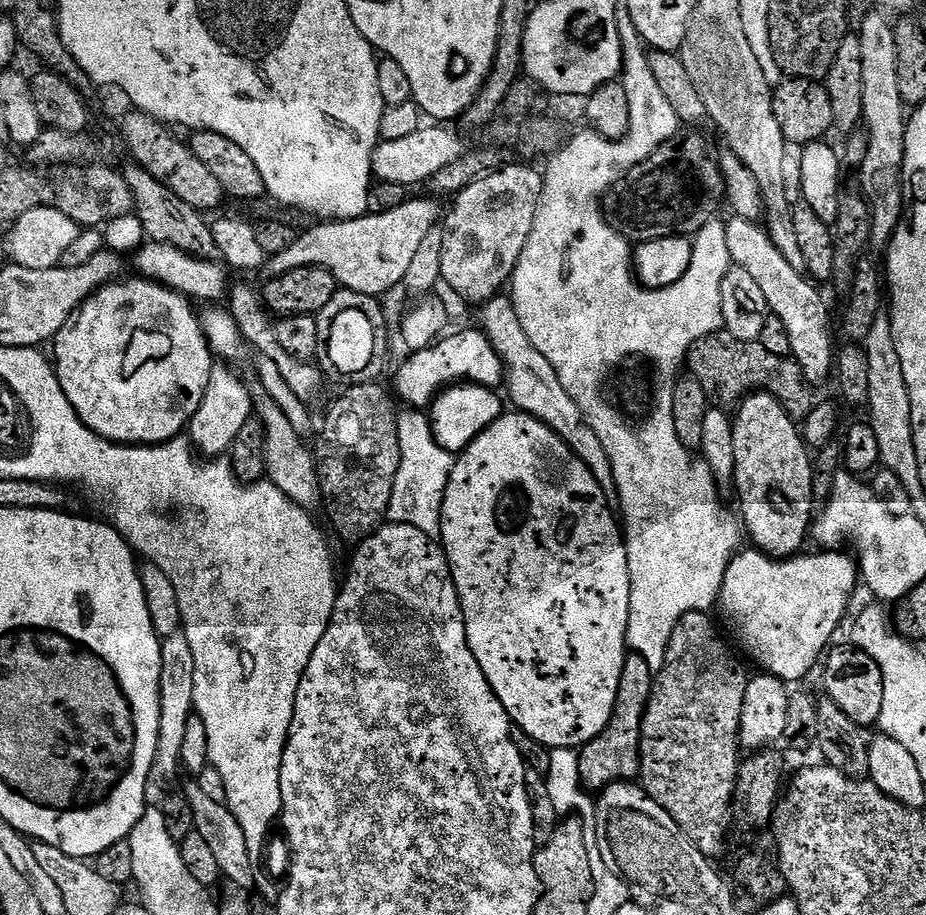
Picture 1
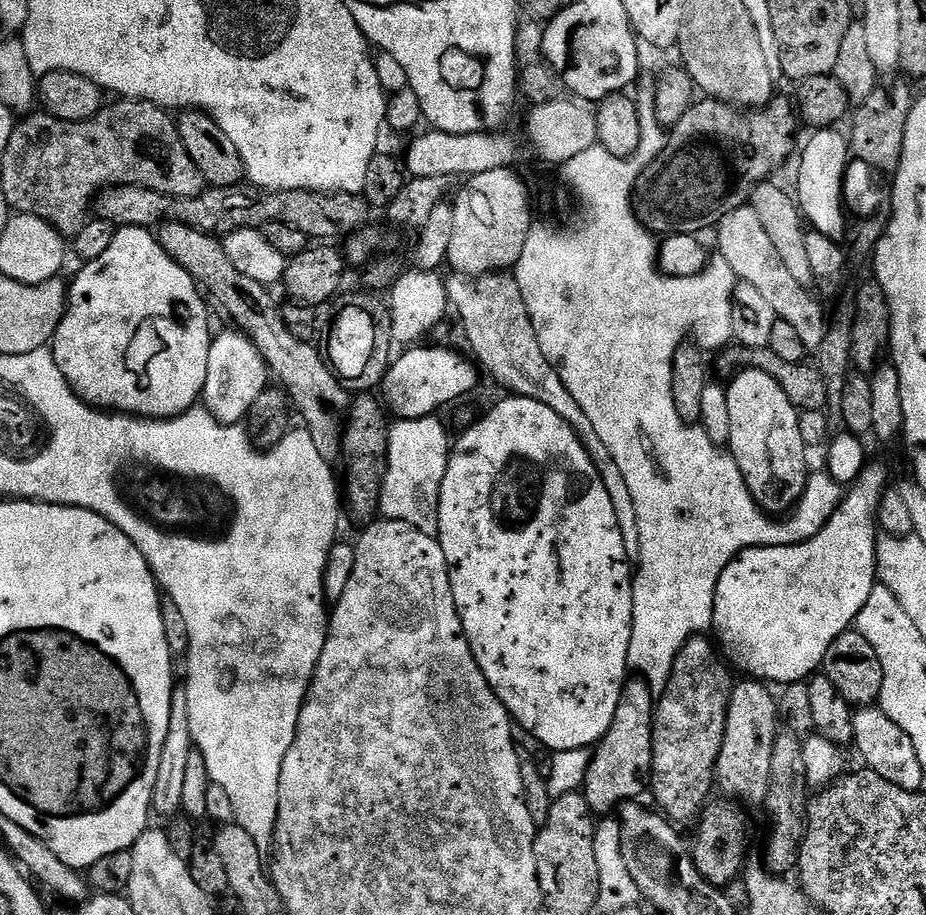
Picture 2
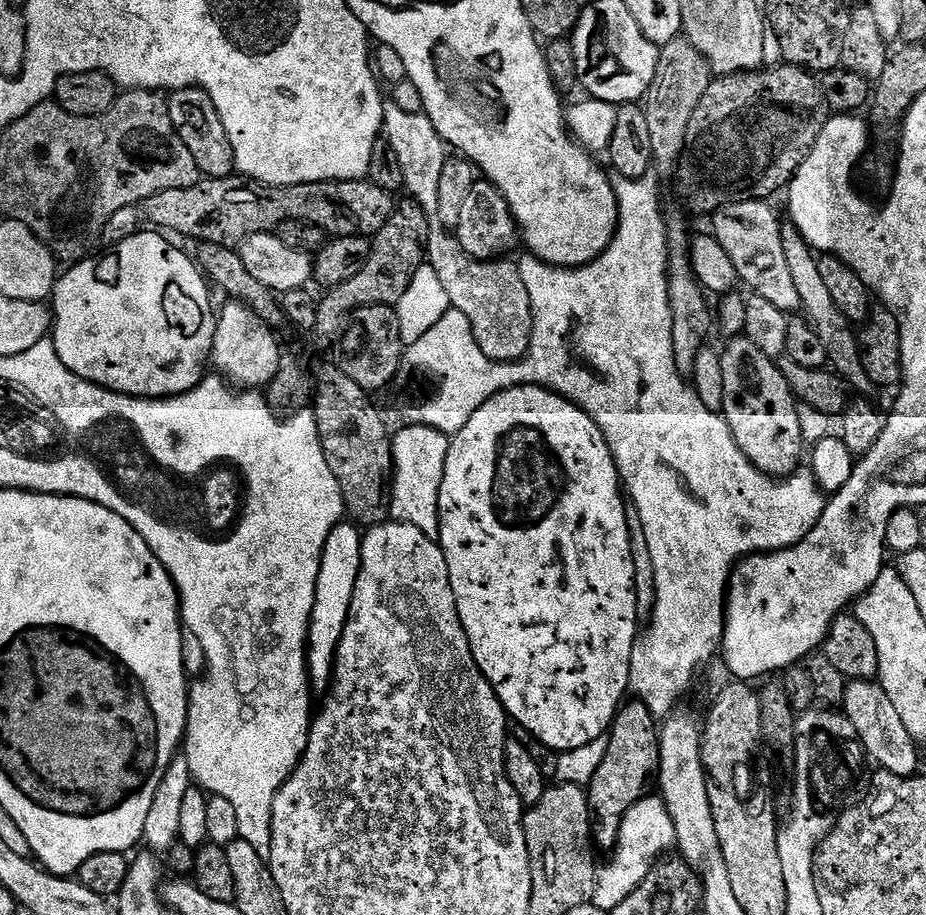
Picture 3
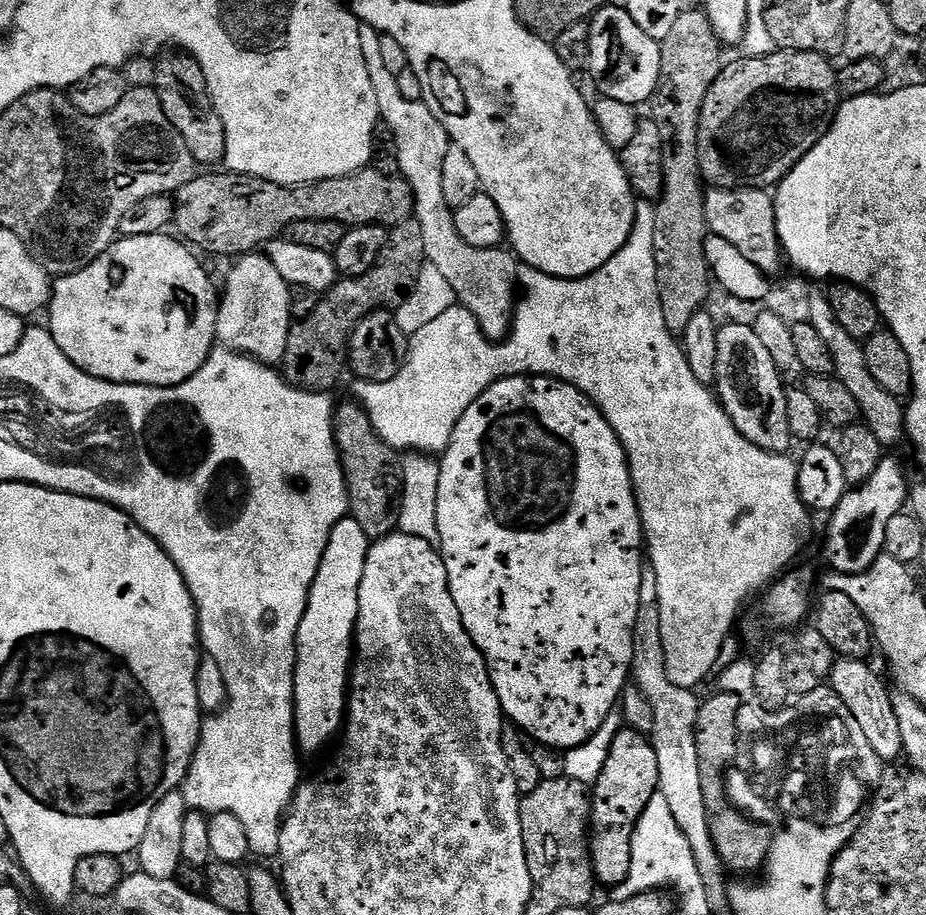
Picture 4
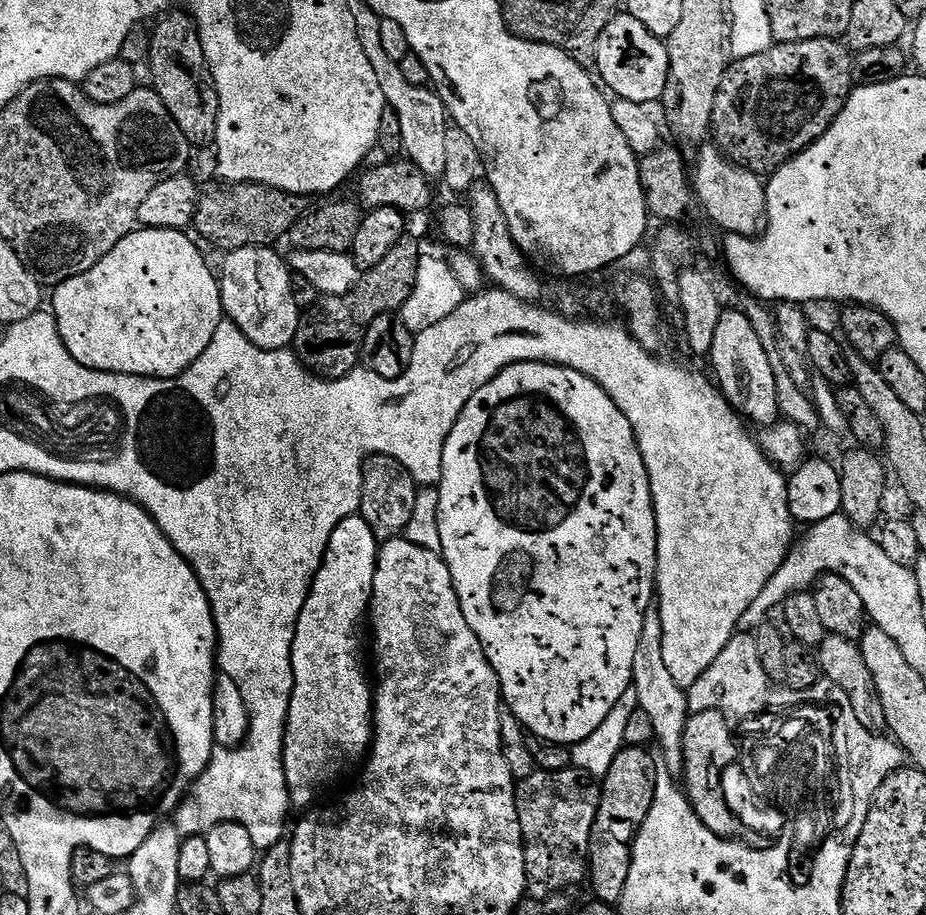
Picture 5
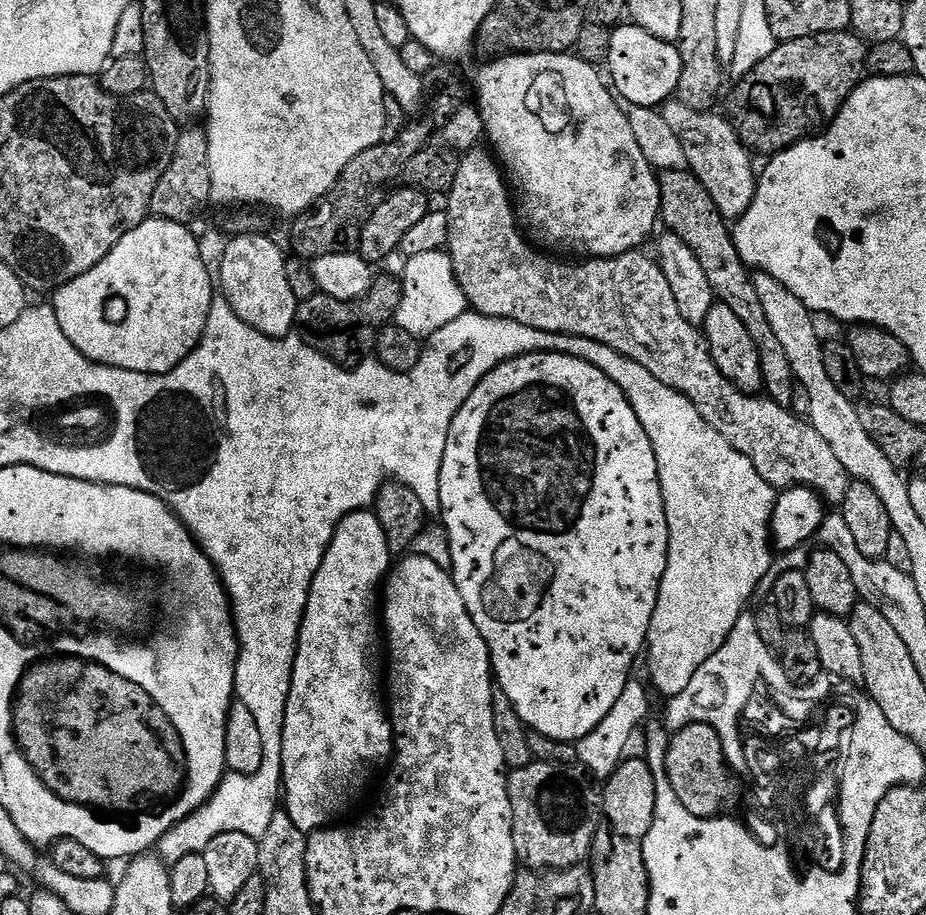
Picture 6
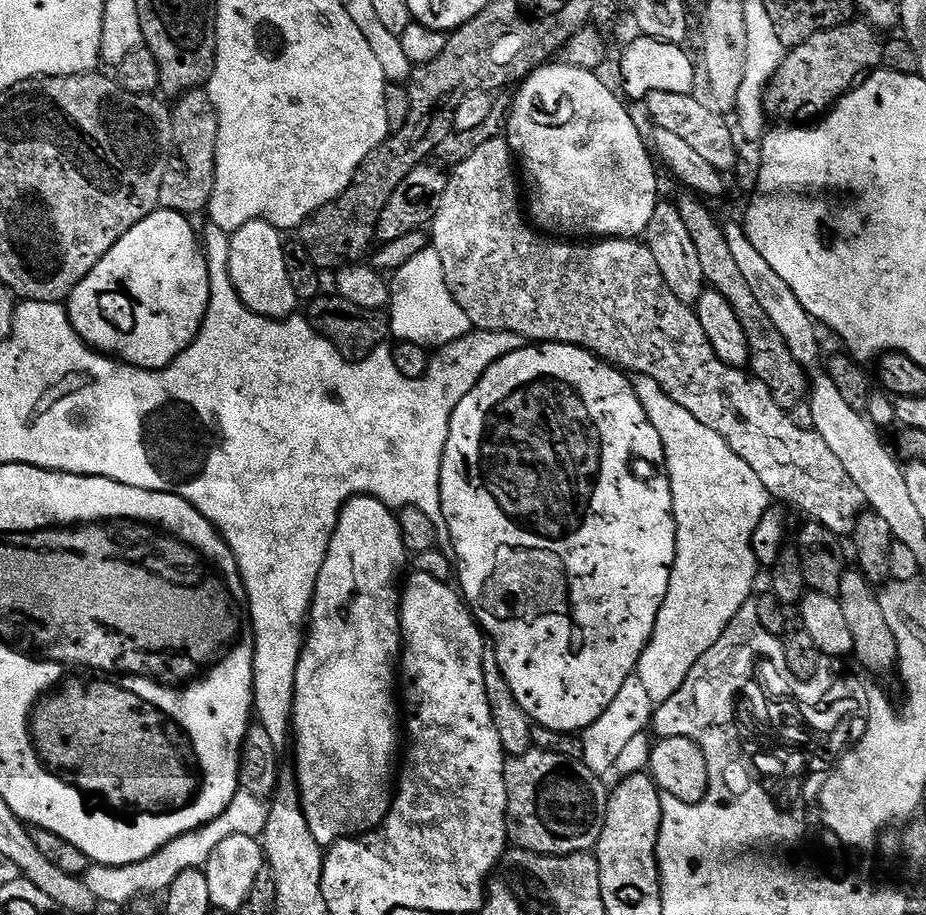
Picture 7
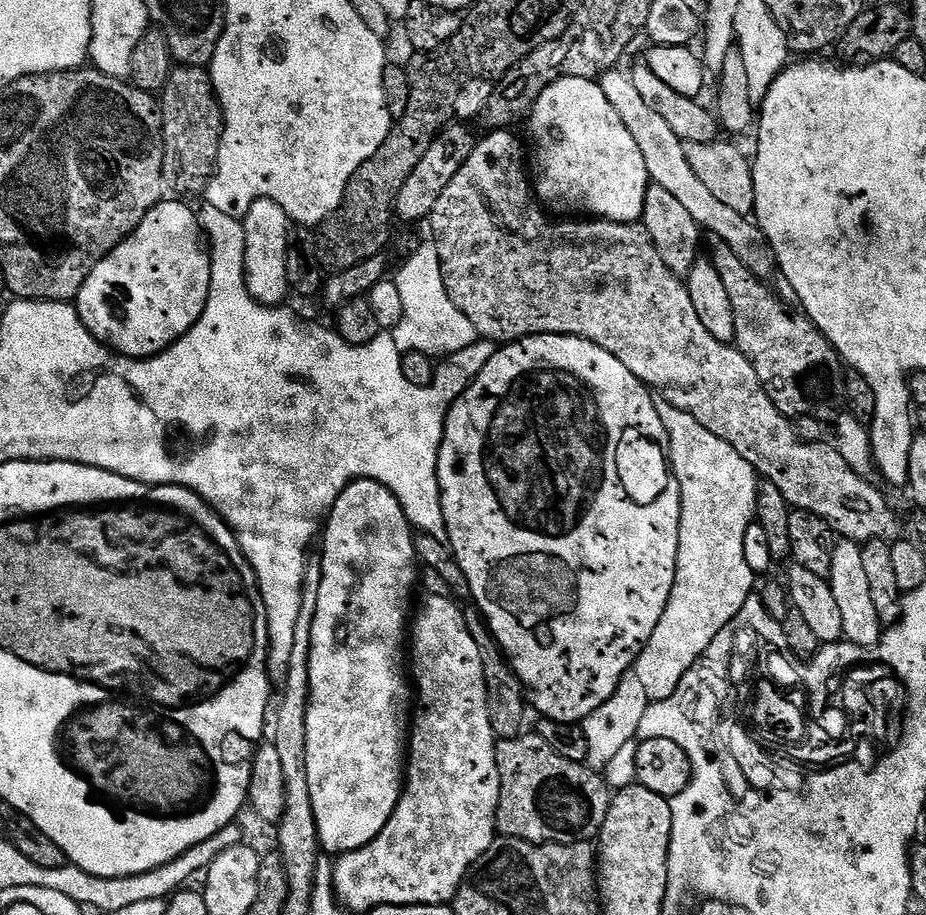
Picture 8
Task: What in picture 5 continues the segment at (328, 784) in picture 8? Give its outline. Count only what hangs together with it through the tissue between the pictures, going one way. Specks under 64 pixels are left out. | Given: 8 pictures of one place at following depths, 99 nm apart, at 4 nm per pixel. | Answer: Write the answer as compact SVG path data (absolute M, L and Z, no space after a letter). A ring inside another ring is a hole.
M359 514L338 522L338 530L330 534L330 546L324 555L322 566L308 591L306 606L298 618L292 647L292 697L288 711L288 725L284 731L284 773L288 798L293 809L308 810L317 803L316 792L320 792L331 780L336 780L352 760L365 755L372 747L372 706L374 688L370 683L370 672L364 669L366 656L366 617L372 603L374 570L378 541L374 530Z

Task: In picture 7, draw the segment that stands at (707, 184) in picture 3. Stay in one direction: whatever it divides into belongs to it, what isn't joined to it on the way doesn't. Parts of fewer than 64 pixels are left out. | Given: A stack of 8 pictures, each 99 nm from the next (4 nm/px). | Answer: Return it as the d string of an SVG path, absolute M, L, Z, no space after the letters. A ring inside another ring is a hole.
M853 18L842 26L834 26L830 30L822 30L814 34L814 38L806 38L796 48L791 49L785 55L784 61L778 66L774 78L764 91L764 111L769 117L777 116L780 122L792 122L796 115L801 112L804 116L825 115L842 97L851 92L857 84L868 79L873 72L877 71L884 63L885 41L880 40L881 33L871 24L860 18Z

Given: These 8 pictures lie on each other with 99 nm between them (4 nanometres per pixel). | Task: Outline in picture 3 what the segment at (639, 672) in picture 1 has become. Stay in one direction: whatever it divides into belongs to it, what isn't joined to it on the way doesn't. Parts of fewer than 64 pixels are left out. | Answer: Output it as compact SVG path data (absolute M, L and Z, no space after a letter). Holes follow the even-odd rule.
M633 699L632 704L625 703L612 719L612 727L608 729L606 737L609 746L605 758L598 765L591 781L586 785L588 793L588 808L592 812L592 839L597 849L615 849L622 822L631 813L633 806L649 791L648 783L653 783L654 777L660 771L660 729L658 721L652 717L650 710L642 701Z

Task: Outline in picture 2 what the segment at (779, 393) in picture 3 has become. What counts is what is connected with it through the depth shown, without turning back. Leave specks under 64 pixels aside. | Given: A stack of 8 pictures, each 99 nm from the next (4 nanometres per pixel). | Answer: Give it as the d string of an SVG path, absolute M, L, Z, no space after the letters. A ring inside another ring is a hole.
M742 368L731 377L732 384L727 385L730 402L730 438L726 448L734 458L738 470L744 475L746 486L754 502L765 514L788 514L795 509L796 503L804 497L804 488L808 485L810 467L808 468L809 449L802 442L802 430L798 430L800 412L786 398L786 390L770 378L760 368Z

